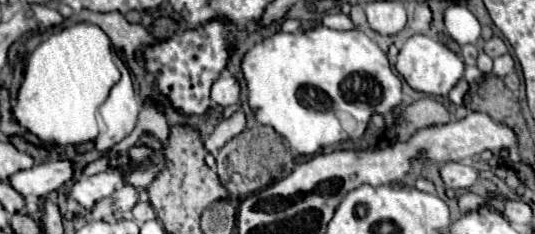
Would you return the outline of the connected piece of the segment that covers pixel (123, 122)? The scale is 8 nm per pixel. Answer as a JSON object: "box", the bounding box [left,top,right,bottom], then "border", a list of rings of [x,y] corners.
{"box":[95,54,141,152],"border":[[[115,54],[115,64],[121,70],[121,80],[119,80],[119,84],[115,84],[109,98],[99,108],[101,132],[95,140],[95,148],[101,152],[113,148],[117,142],[121,142],[125,136],[129,136],[133,132],[139,110],[141,110],[141,104],[133,90],[129,70],[117,54]]]}

